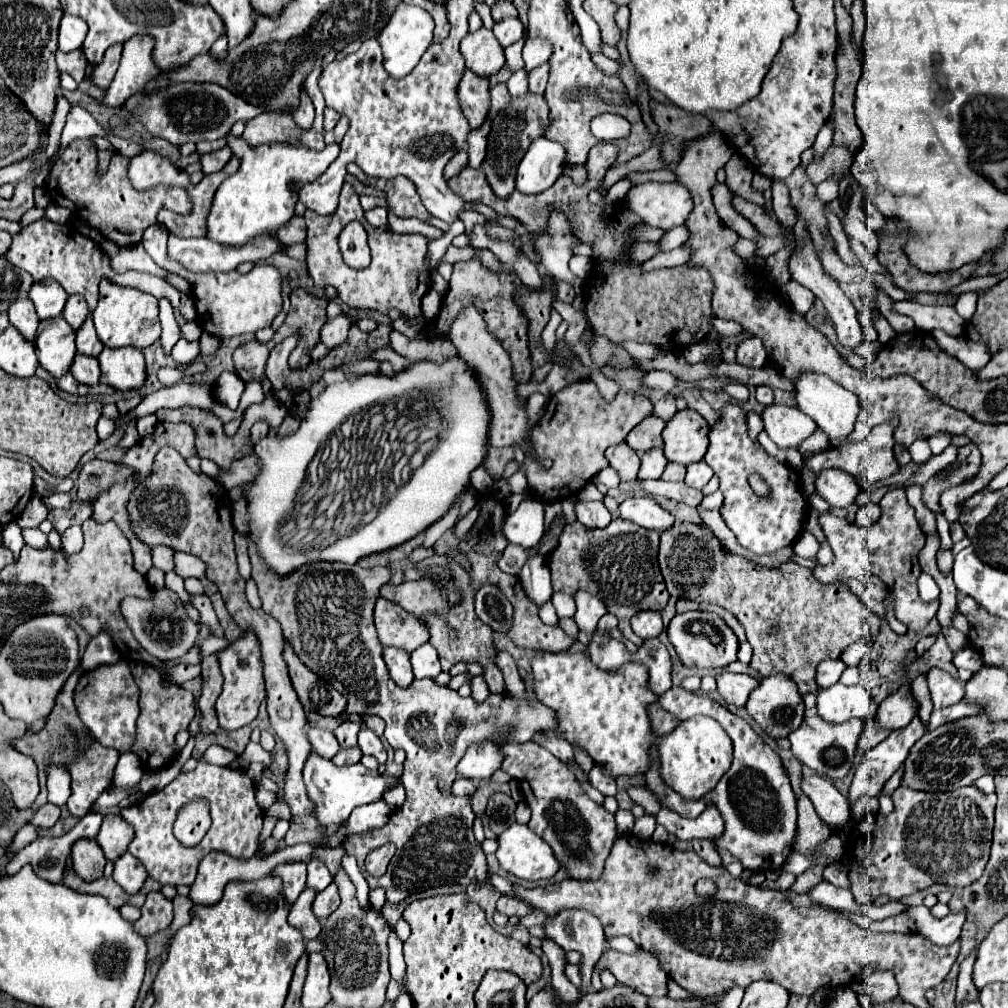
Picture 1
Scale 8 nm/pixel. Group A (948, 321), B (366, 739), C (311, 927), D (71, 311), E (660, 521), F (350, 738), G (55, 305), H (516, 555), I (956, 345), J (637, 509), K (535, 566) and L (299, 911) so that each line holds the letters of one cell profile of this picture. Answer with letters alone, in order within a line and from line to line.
A
B
C L
D
E J
F
G
H
I
K

